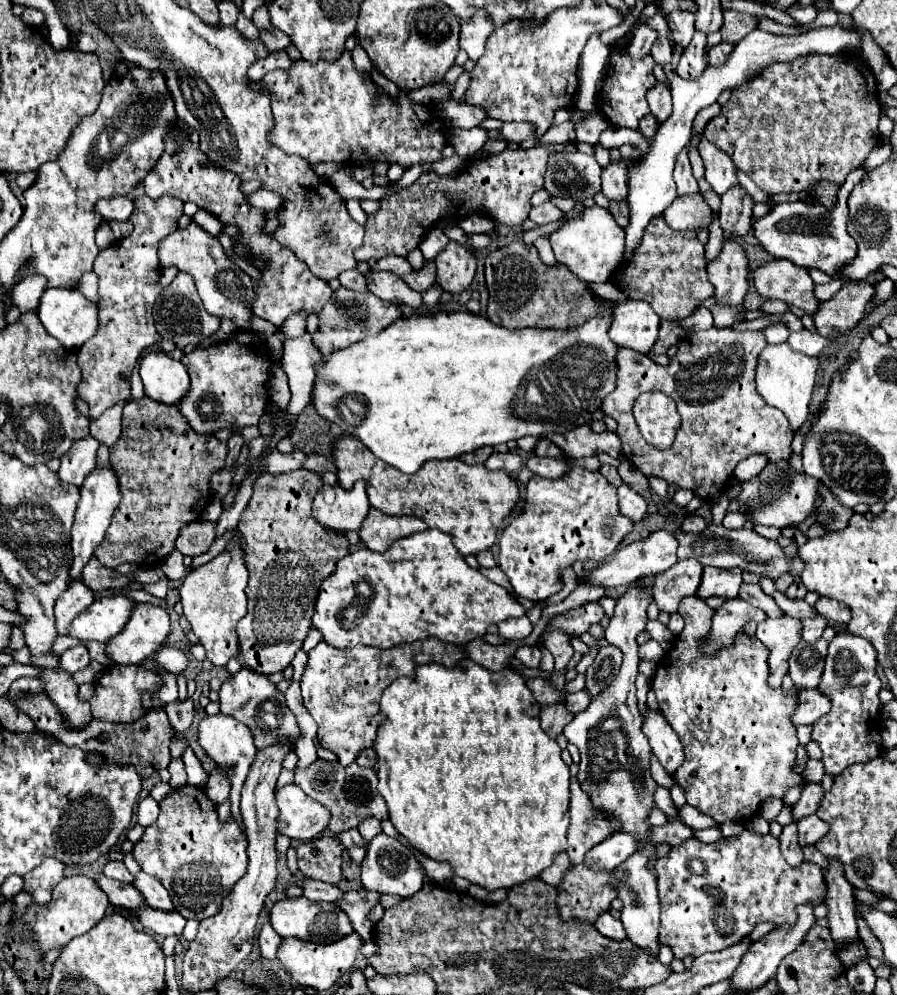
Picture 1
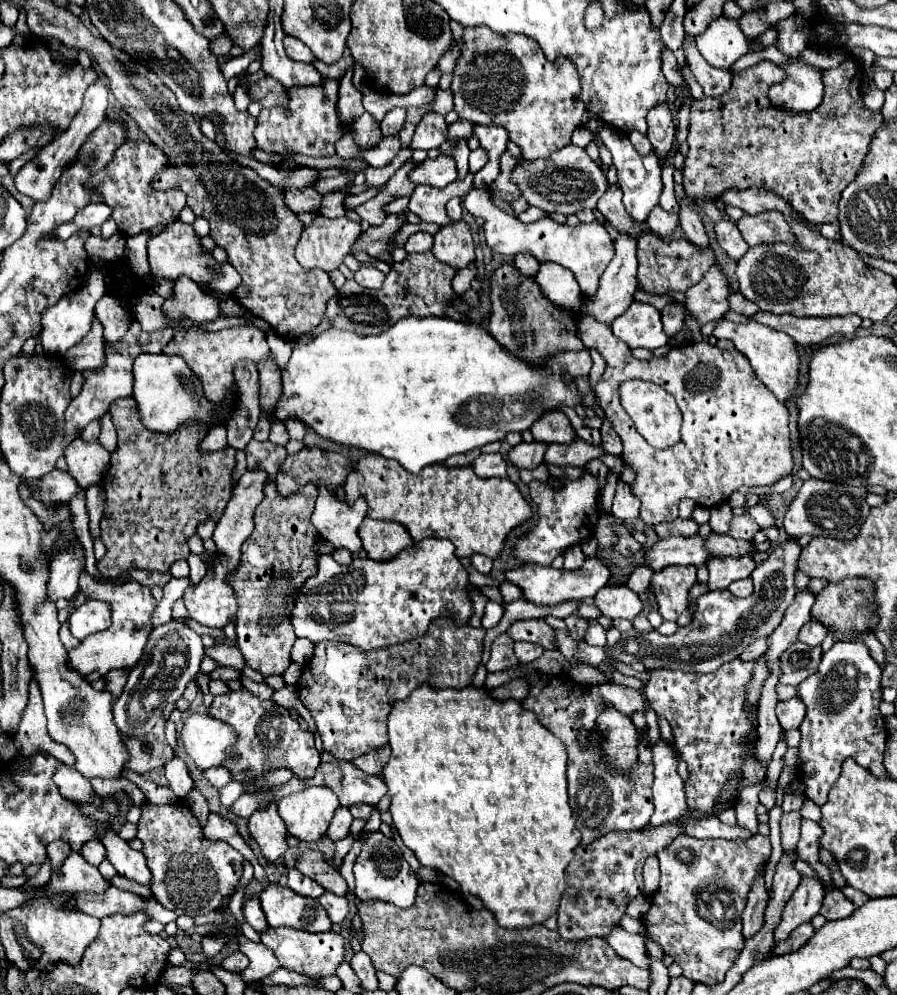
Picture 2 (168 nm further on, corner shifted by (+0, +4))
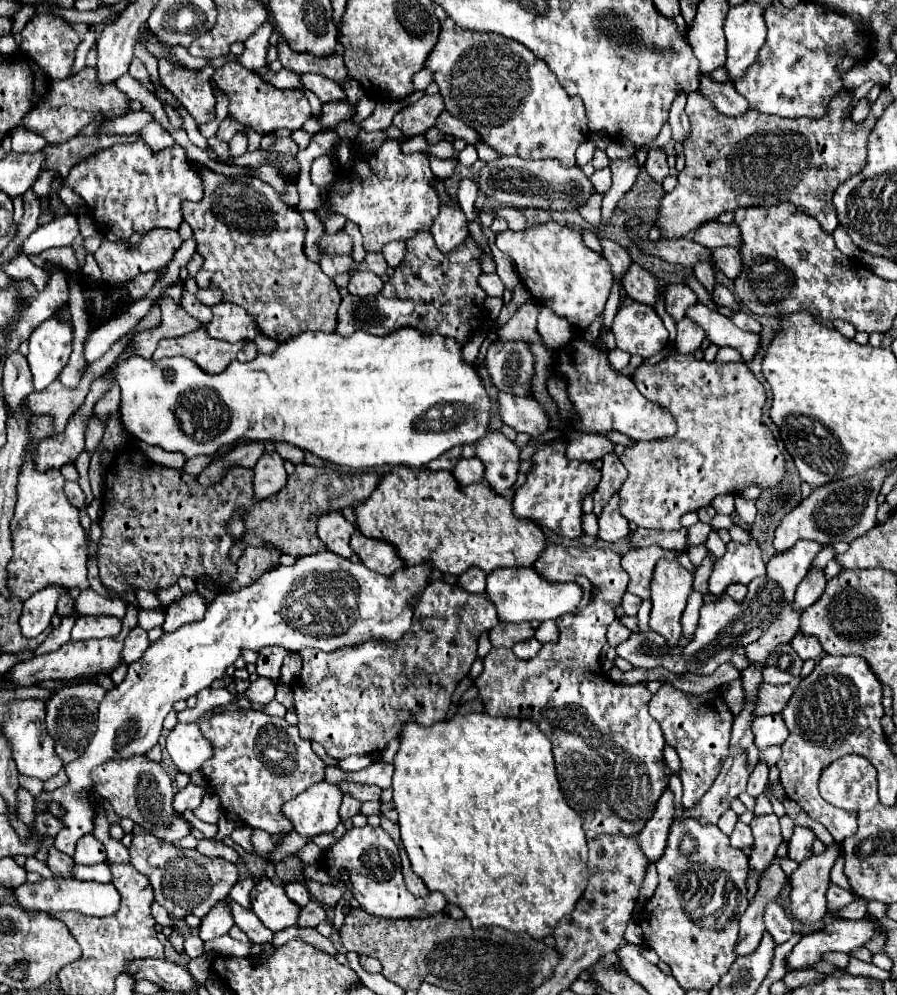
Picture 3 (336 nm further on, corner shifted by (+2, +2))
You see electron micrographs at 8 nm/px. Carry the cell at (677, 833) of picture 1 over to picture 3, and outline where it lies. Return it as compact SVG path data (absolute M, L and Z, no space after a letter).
M742 821L736 823L730 839L732 839L732 845L734 847L740 847L740 849L744 849L744 847L750 847L752 849L754 847L754 837L750 833L750 827L746 823L742 823Z

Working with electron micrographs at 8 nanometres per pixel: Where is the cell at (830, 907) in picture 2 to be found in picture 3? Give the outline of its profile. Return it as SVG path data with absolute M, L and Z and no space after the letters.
M860 899L860 901L846 905L846 909L838 911L836 917L840 917L840 919L862 919L866 913L868 913L868 903Z

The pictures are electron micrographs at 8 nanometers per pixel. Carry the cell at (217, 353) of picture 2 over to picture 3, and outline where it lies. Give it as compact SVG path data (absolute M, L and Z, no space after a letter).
M196 329L184 337L162 339L152 359L158 361L158 359L164 359L164 355L184 355L192 359L200 369L214 375L214 373L222 373L230 365L230 361L236 359L236 353L242 347L244 347L244 341L242 343L216 341L206 333L206 329Z

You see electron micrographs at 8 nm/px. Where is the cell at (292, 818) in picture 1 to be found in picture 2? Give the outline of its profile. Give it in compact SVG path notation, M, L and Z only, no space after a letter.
M310 787L308 791L278 801L278 813L288 833L300 841L318 841L326 833L338 807L336 793L326 787Z

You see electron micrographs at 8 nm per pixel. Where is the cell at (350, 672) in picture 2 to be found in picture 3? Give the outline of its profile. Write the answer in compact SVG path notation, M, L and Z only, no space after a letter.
M444 581L430 583L420 593L420 599L416 597L414 603L410 603L410 607L414 609L412 627L394 643L376 639L358 647L338 649L334 653L322 653L316 649L298 651L302 657L302 673L294 681L292 693L302 739L318 741L334 759L346 759L350 755L384 751L388 741L412 719L424 727L446 719L454 689L476 661L480 635L498 625L498 617L494 613L494 605L486 601L486 593L472 595Z

